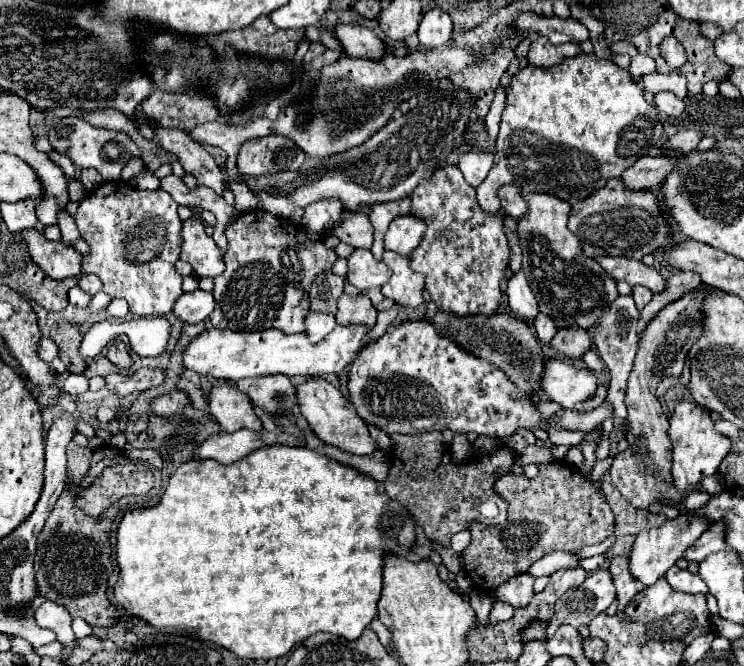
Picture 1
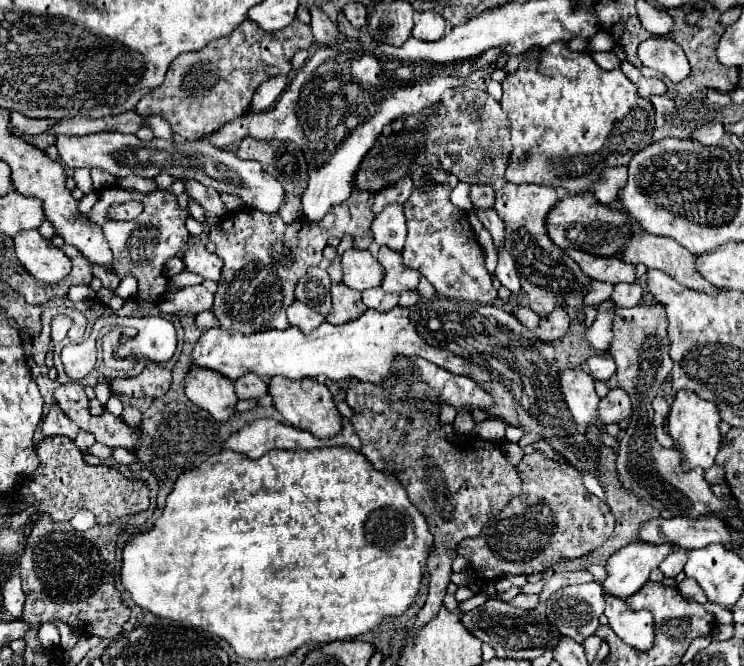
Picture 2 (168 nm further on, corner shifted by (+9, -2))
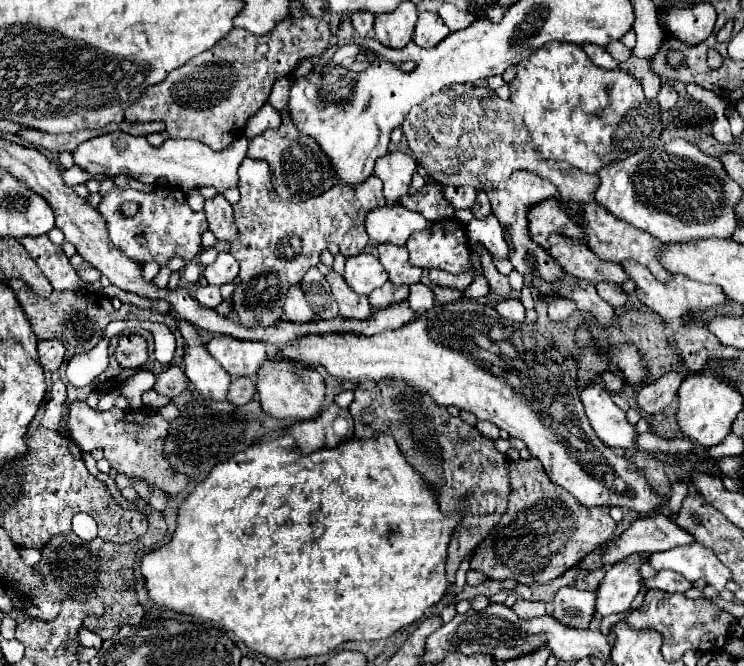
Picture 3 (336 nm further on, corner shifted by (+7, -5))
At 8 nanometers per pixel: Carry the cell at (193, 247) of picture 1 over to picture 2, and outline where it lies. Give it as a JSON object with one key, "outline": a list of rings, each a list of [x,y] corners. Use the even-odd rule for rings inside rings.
{"outline":[[[191,245],[185,255],[183,255],[183,263],[185,269],[191,273],[201,275],[203,279],[211,279],[211,281],[219,281],[221,275],[221,267],[223,261],[217,255],[207,253],[207,249],[203,245]]]}

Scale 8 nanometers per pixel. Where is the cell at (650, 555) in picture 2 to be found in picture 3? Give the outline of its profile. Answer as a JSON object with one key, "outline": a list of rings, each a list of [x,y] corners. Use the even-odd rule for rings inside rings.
{"outline":[[[629,556],[629,560],[625,560],[625,564],[613,564],[613,568],[607,570],[605,578],[601,580],[599,588],[597,588],[597,602],[595,602],[595,612],[593,612],[593,618],[595,620],[601,620],[609,614],[621,614],[625,610],[629,610],[631,602],[635,600],[635,596],[639,594],[641,590],[641,576],[639,576],[639,566],[647,562],[647,556],[645,560],[641,560],[641,556]]]}

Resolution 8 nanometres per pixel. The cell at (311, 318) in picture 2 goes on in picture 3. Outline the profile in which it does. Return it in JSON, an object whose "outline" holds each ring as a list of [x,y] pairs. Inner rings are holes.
{"outline":[[[299,284],[289,288],[283,310],[285,310],[285,318],[291,322],[311,322],[315,318],[315,312],[305,302],[305,296],[303,296]]]}

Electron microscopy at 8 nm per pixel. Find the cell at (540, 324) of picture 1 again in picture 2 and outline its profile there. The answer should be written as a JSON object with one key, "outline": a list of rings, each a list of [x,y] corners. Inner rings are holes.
{"outline":[[[519,307],[519,311],[515,313],[515,317],[527,327],[527,329],[537,329],[539,327],[539,323],[541,323],[541,317],[535,313],[535,311],[531,311],[529,307]]]}

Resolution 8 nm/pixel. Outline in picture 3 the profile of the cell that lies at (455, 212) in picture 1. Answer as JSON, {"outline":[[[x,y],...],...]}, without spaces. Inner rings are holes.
{"outline":[[[455,220],[433,222],[425,232],[415,232],[407,248],[411,264],[421,268],[441,268],[451,274],[471,268],[467,232]]]}

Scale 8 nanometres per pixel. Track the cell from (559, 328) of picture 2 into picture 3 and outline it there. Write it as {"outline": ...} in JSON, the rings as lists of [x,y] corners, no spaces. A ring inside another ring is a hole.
{"outline":[[[557,298],[549,304],[549,318],[551,320],[565,320],[575,312],[575,304],[569,298]]]}

